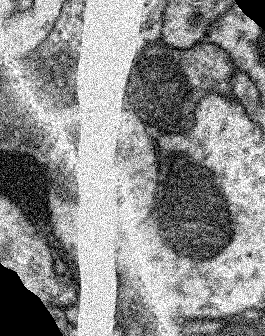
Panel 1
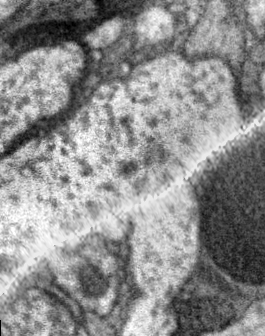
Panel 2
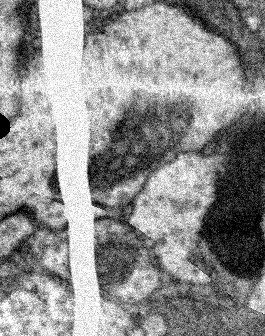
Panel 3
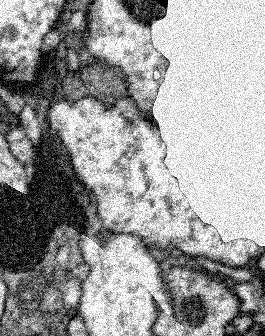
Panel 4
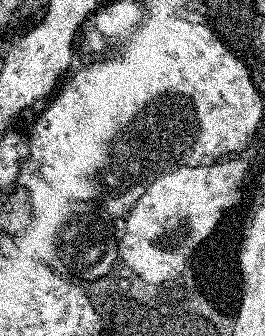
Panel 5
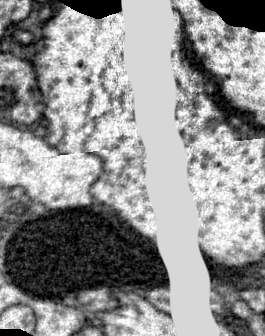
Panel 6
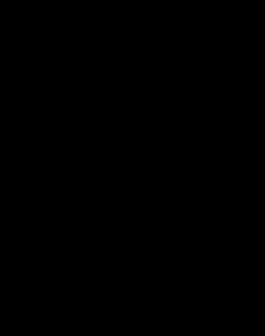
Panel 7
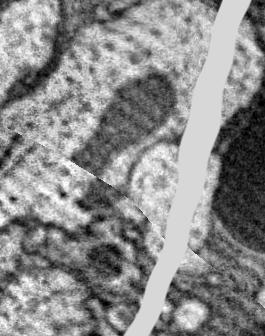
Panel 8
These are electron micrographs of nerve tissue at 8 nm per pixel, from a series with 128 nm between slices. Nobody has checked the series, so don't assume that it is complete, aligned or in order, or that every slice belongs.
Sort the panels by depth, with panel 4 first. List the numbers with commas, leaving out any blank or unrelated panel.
4, 6, 2, 8, 3, 5, 1

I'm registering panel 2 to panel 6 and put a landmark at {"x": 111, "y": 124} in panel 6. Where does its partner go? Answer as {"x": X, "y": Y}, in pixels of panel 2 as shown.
{"x": 94, "y": 181}

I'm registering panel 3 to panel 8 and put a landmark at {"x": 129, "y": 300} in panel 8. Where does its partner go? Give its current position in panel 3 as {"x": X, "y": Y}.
{"x": 131, "y": 313}

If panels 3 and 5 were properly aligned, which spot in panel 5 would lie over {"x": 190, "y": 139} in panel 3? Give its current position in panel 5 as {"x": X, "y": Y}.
{"x": 187, "y": 161}

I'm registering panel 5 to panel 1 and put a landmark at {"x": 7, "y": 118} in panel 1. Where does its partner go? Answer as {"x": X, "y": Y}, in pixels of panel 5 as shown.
{"x": 178, "y": 327}

